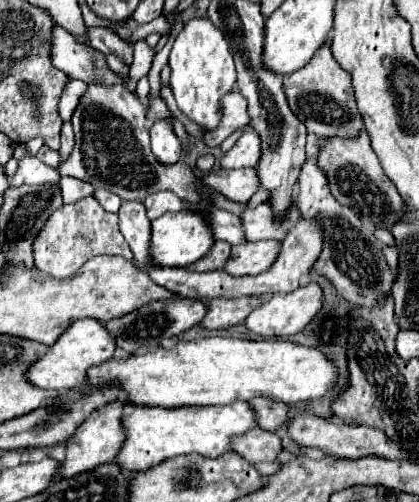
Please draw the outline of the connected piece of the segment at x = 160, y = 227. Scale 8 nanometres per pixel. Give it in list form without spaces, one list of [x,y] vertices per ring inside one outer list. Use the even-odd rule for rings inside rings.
[[[179,211],[179,213],[165,213],[159,219],[151,221],[151,245],[149,245],[149,259],[155,267],[185,267],[195,263],[197,259],[209,253],[213,245],[213,235],[207,225],[203,213],[193,211]]]

